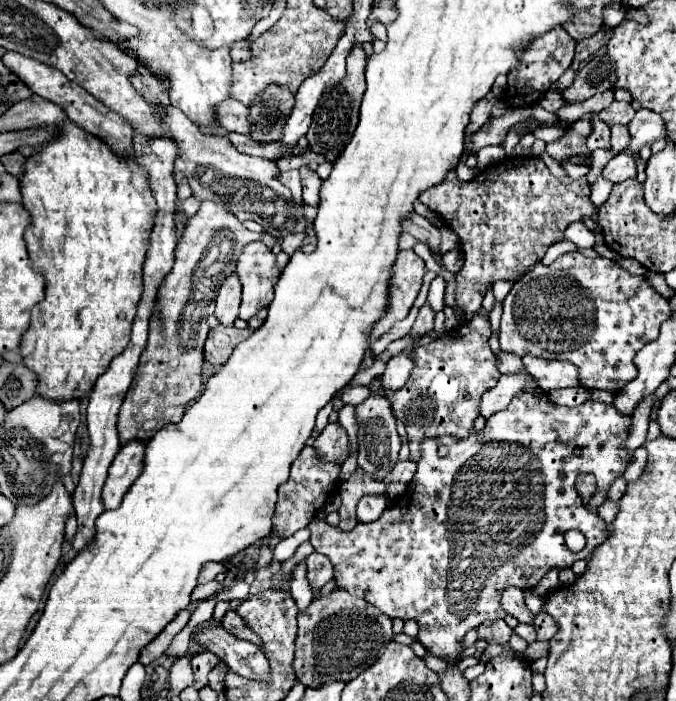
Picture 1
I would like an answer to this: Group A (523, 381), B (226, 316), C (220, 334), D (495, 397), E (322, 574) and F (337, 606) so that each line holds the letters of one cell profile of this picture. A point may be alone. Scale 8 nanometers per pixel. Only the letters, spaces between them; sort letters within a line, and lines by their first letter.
A D
B
C
E
F

